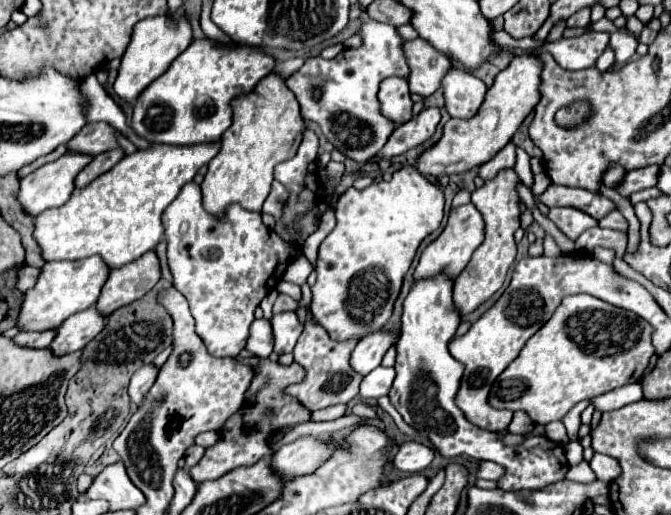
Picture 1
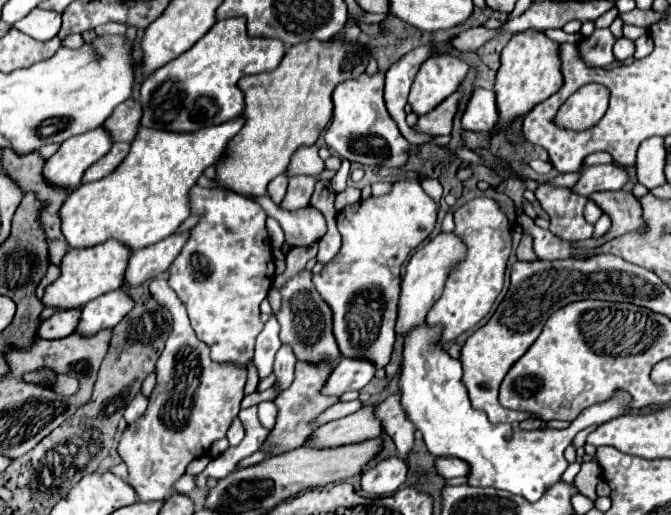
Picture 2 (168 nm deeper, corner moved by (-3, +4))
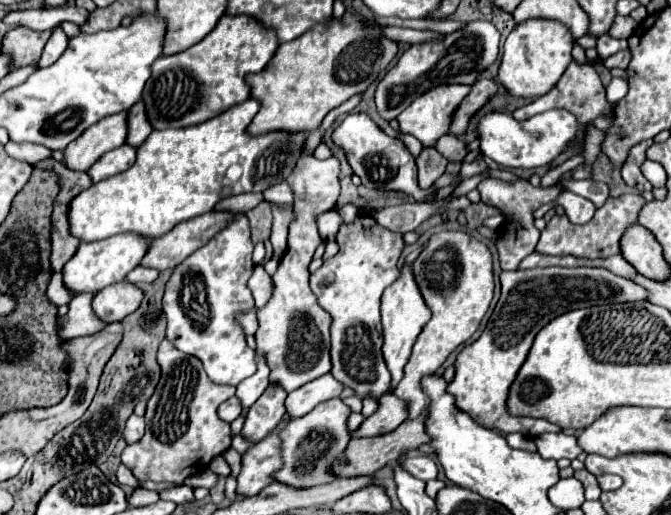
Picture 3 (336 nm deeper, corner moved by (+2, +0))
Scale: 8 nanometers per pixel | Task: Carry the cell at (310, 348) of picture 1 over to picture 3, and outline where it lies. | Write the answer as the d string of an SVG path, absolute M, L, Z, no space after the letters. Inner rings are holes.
M272 431L272 435L264 439L264 443L250 447L242 455L242 471L238 475L236 495L252 497L260 493L272 481L272 473L278 469L280 469L280 455L276 447L276 431Z

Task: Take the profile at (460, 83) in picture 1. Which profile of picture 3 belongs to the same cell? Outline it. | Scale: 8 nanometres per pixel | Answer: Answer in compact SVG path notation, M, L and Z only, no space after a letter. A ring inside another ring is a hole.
M550 109L546 113L534 115L526 121L516 121L506 113L488 113L480 125L480 149L486 157L508 169L536 169L554 161L568 143L578 135L578 121L566 109Z

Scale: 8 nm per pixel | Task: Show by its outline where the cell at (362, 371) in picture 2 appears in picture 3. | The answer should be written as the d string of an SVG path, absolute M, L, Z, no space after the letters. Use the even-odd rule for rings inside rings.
M330 373L312 383L306 383L304 387L288 393L288 397L284 401L286 415L290 419L298 419L298 417L306 415L308 411L312 411L312 407L316 407L318 403L338 397L342 389L344 389L342 383L336 383L336 379L332 379Z

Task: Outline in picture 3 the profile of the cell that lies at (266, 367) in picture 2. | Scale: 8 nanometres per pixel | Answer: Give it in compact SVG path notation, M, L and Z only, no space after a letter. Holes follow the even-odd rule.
M256 355L256 363L258 363L258 371L236 387L236 397L240 399L244 411L248 411L268 387L268 365L264 363L264 357Z

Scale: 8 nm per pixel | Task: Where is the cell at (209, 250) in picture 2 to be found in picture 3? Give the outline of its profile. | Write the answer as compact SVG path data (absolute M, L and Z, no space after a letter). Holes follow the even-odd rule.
M238 213L236 219L220 231L210 243L206 243L200 251L194 251L184 263L180 263L170 281L166 283L166 293L164 293L164 313L168 317L168 329L166 329L166 339L182 353L194 355L202 361L208 377L214 383L220 385L238 385L246 377L256 373L256 359L254 351L246 345L244 335L236 331L236 323L232 323L232 315L236 311L244 311L244 307L254 307L252 303L252 293L248 291L248 275L252 275L252 251L254 245L250 241L250 227L248 219L244 213Z

